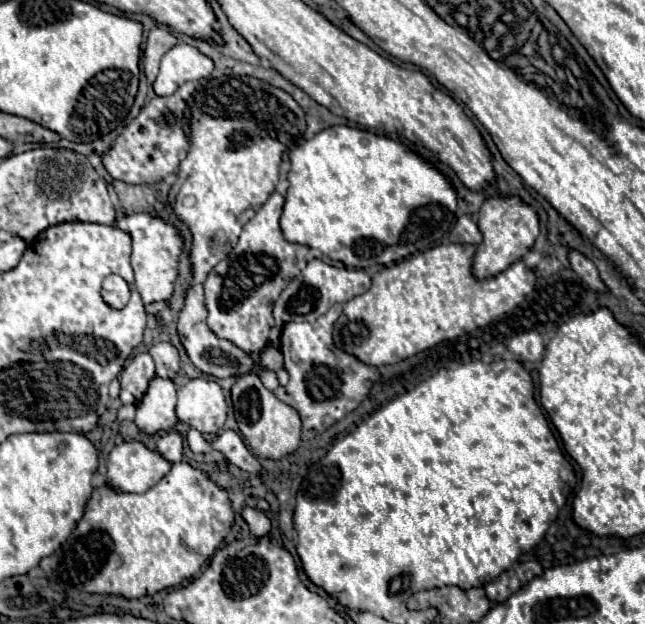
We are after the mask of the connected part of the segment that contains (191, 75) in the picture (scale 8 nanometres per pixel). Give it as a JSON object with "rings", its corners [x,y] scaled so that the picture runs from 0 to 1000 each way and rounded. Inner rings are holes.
{"rings":[[[274,71],[253,90],[237,144],[243,154],[265,154],[284,131],[321,125],[330,109],[327,93],[312,87],[302,74]]]}

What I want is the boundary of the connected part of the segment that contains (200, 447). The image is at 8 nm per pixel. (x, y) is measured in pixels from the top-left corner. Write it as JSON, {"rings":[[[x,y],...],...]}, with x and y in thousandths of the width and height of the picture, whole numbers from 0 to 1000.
{"rings":[[[293,686],[290,696],[287,696],[287,702],[290,702],[290,708],[293,708],[293,715],[296,715],[299,724],[324,724],[327,721],[327,712],[302,686]]]}

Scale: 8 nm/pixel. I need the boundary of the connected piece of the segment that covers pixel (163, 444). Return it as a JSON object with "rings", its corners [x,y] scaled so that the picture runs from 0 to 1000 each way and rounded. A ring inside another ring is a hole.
{"rings":[[[265,689],[265,692],[256,692],[243,702],[240,708],[240,724],[247,724],[259,740],[271,744],[271,740],[281,740],[284,737],[284,702],[278,692]]]}

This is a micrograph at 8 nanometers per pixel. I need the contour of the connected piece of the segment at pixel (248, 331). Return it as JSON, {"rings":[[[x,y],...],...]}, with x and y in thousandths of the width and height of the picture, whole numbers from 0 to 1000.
{"rings":[[[420,311],[417,321],[398,337],[398,343],[377,362],[361,407],[343,417],[321,442],[318,452],[318,490],[324,497],[321,519],[336,542],[361,548],[367,558],[392,574],[389,599],[402,603],[411,622],[426,625],[433,619],[423,593],[405,587],[405,564],[417,548],[417,529],[426,519],[423,487],[439,468],[439,462],[473,429],[476,394],[451,391],[439,381],[433,365],[433,346],[442,317],[436,311]]]}

